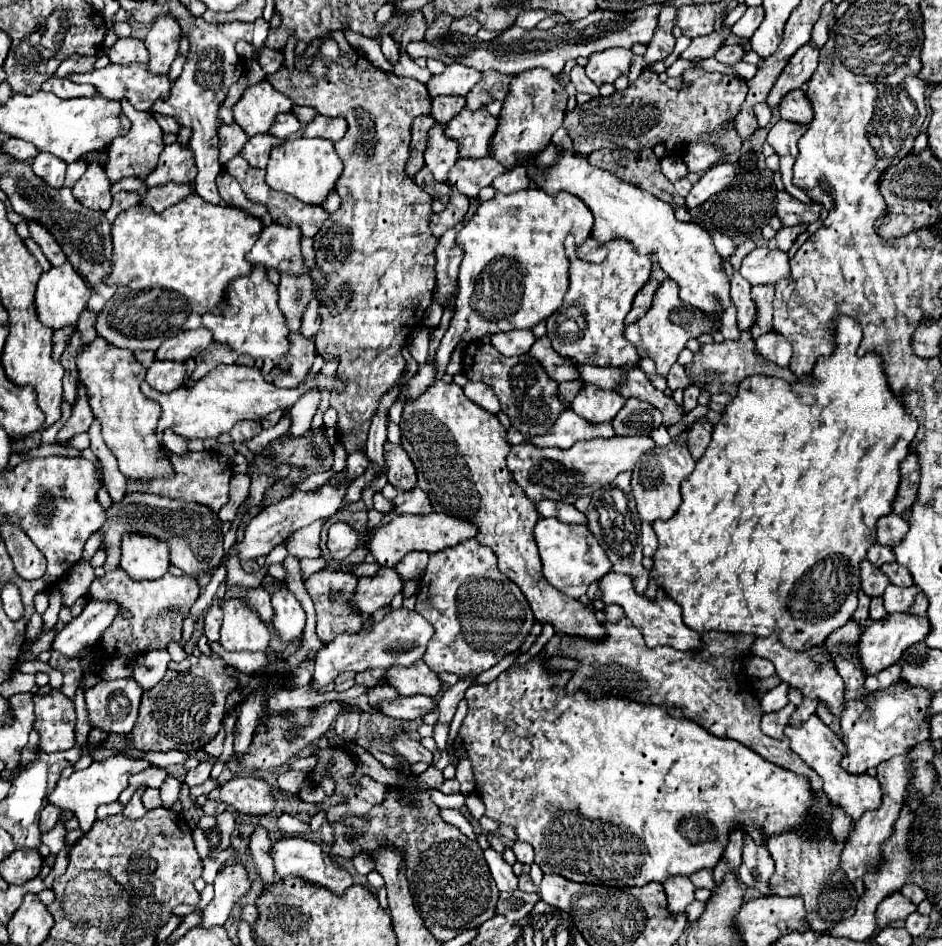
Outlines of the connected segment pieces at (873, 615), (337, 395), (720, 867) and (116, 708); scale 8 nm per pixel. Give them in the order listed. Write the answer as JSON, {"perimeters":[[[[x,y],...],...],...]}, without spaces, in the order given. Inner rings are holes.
{"perimeters":[[[[877,596],[877,598],[873,598],[871,600],[871,610],[869,610],[869,618],[871,620],[881,620],[881,618],[885,618],[885,608],[883,608],[883,598],[881,596]]],[[[351,48],[349,52],[341,52],[337,62],[329,62],[321,58],[319,52],[313,54],[313,60],[323,60],[327,66],[327,74],[315,78],[307,72],[309,66],[281,66],[279,72],[269,74],[267,80],[279,92],[287,94],[299,106],[311,106],[323,116],[339,116],[345,118],[349,128],[347,134],[335,142],[335,152],[343,160],[345,170],[337,182],[337,194],[341,196],[341,208],[327,218],[321,230],[313,236],[315,242],[315,262],[325,274],[325,286],[319,292],[319,318],[321,330],[315,338],[317,352],[327,360],[339,358],[337,376],[345,382],[341,392],[331,392],[331,406],[337,410],[337,432],[339,442],[345,452],[365,450],[367,432],[371,426],[371,418],[375,416],[381,396],[387,394],[405,368],[405,360],[401,350],[407,344],[409,332],[423,322],[425,310],[433,302],[435,294],[435,246],[437,238],[429,230],[429,218],[433,216],[431,196],[423,192],[407,174],[405,162],[409,158],[409,130],[413,118],[421,114],[431,114],[431,98],[427,86],[413,78],[399,78],[393,72],[385,72],[373,66],[365,52],[359,48]],[[357,68],[365,68],[357,76]],[[327,244],[345,244],[341,246],[339,256],[333,256],[333,250]]],[[[737,828],[729,834],[727,846],[725,846],[725,854],[721,856],[719,864],[713,868],[715,872],[715,884],[719,884],[723,880],[725,872],[737,872],[739,864],[741,864],[741,848],[743,848],[743,830]]],[[[121,678],[121,680],[113,680],[113,682],[101,680],[97,686],[93,686],[93,688],[89,688],[85,692],[91,726],[101,728],[105,732],[129,734],[133,730],[133,726],[135,726],[135,720],[137,720],[141,694],[143,694],[141,686],[135,680],[131,680],[131,678]]]]}

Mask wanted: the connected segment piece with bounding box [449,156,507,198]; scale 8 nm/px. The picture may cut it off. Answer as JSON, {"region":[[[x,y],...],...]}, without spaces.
{"region":[[[489,156],[485,160],[459,160],[453,172],[449,172],[449,184],[461,194],[475,198],[481,188],[489,186],[503,172],[507,172],[507,168]]]}

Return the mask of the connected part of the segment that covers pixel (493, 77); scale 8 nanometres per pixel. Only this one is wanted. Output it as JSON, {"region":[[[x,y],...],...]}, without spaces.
{"region":[[[483,72],[481,80],[469,90],[465,96],[469,110],[479,110],[493,100],[503,100],[509,94],[511,76],[503,76],[499,72]]]}

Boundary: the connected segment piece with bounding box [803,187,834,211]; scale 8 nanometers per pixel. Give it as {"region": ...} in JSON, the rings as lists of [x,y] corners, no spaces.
{"region":[[[821,187],[803,190],[816,202],[821,203],[826,210],[830,211],[833,209],[834,207],[833,199]]]}

